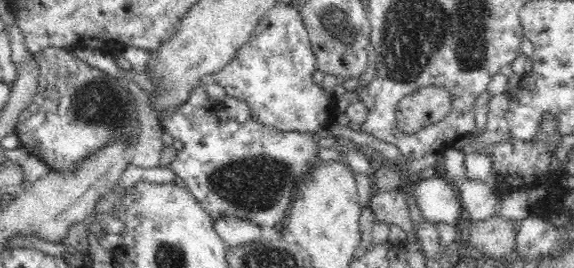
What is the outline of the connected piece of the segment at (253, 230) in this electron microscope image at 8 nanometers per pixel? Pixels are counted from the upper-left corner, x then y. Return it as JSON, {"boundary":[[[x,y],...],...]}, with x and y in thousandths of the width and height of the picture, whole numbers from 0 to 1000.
{"boundary":[[[406,802],[373,825],[371,843],[397,929],[455,892],[456,851],[451,840]]]}

